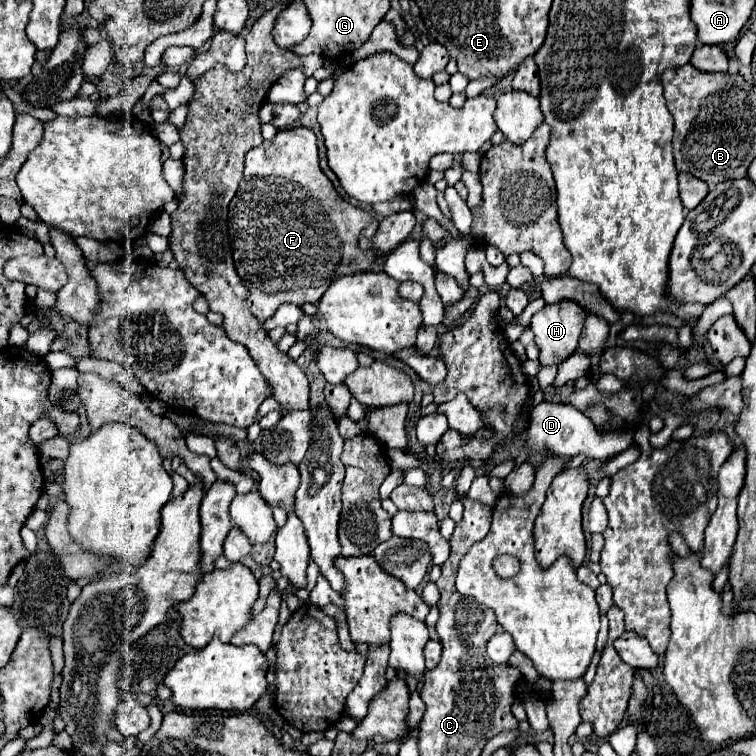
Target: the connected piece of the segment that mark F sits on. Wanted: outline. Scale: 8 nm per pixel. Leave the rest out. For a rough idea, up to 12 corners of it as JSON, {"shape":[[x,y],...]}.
{"shape":[[309,128],[245,154],[229,204],[259,322],[371,272],[377,218],[343,200]]}

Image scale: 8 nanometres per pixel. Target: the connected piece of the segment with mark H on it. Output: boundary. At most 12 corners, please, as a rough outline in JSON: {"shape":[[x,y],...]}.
{"shape":[[571,300],[531,320],[543,366],[561,364],[579,342],[587,312]]}

